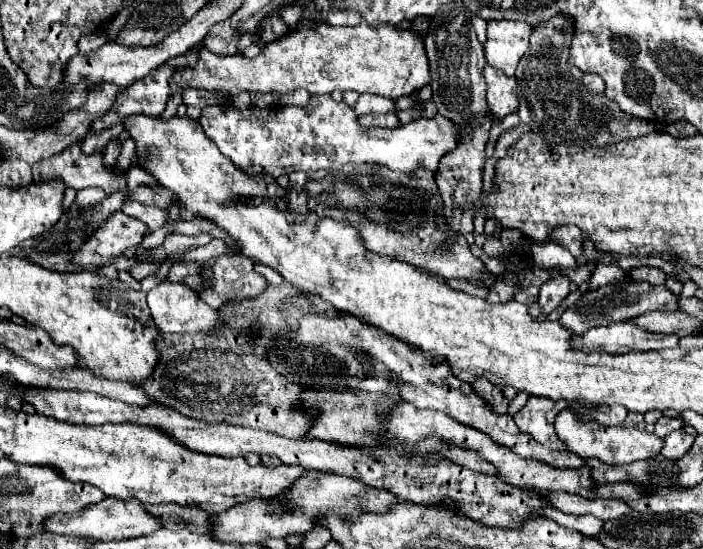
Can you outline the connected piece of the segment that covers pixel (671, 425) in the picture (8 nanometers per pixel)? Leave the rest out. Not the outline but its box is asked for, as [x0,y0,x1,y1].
[656,417,684,439]

